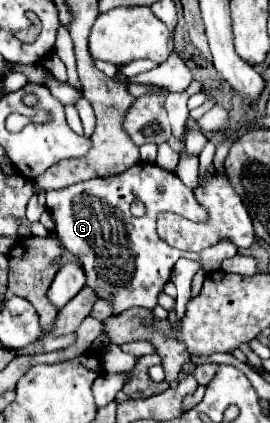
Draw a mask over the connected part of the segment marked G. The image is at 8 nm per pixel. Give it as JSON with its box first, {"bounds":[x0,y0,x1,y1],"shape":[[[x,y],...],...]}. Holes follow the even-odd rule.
{"bounds":[45,163,237,313],"shape":[[[137,163],[123,175],[115,175],[105,181],[83,181],[67,189],[45,191],[47,211],[55,219],[55,235],[61,245],[77,257],[81,263],[87,285],[99,295],[113,301],[113,313],[121,313],[131,307],[153,309],[157,295],[163,291],[171,277],[171,269],[179,257],[199,259],[205,267],[221,267],[221,259],[237,255],[237,247],[229,241],[221,241],[201,253],[187,253],[167,245],[155,229],[157,215],[163,211],[175,211],[185,219],[205,223],[207,211],[193,197],[189,189],[173,171],[161,169],[155,163]],[[139,197],[147,211],[143,217],[133,217],[129,205]]]}

